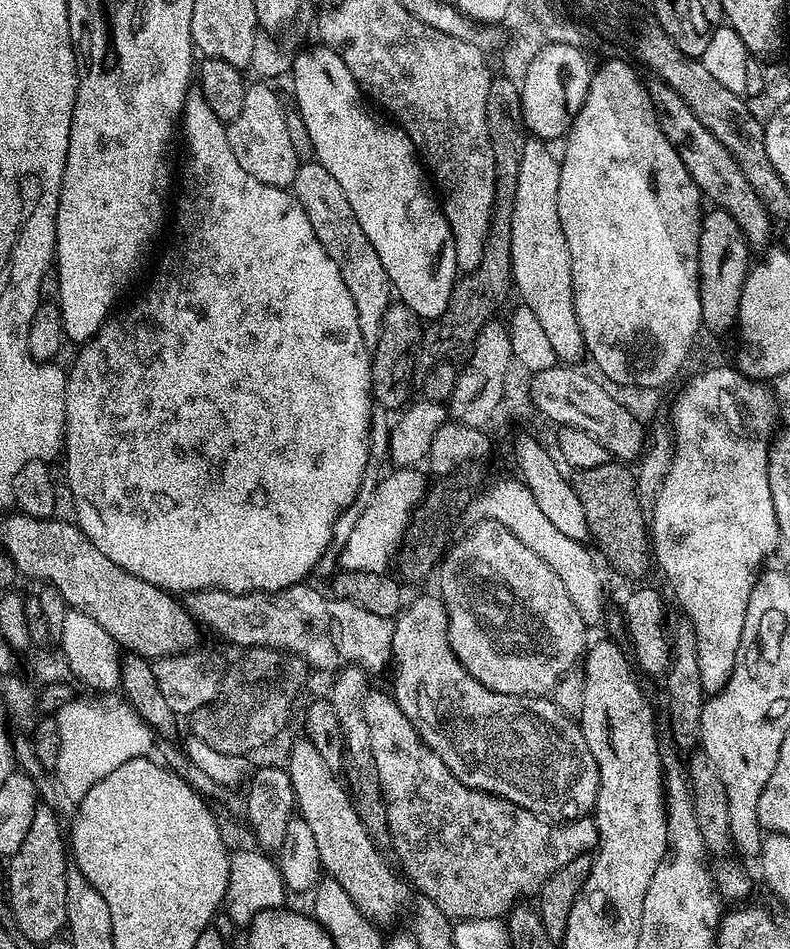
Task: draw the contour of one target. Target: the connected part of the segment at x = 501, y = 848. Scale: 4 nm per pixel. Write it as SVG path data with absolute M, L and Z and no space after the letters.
M376 690L369 691L368 695L365 696L362 701L366 726L370 728L370 734L372 735L372 763L376 770L376 780L380 784L380 794L384 797L384 817L388 823L388 840L390 841L390 845L392 844L393 850L396 851L396 860L400 863L401 868L399 868L399 871L401 873L403 873L402 871L405 872L403 875L406 877L407 883L411 885L411 887L413 884L413 886L420 891L419 895L423 897L423 899L434 902L434 906L438 906L438 910L442 910L456 922L471 919L495 920L503 917L505 913L509 911L509 908L515 905L521 898L528 898L524 896L535 897L537 893L539 893L540 887L543 886L559 868L566 866L566 862L591 853L593 849L595 849L600 839L600 835L596 829L595 819L581 818L556 823L543 816L536 816L530 810L526 810L506 798L493 796L491 792L483 792L482 790L471 788L462 782L458 782L458 778L454 778L454 774L450 774L446 762L442 762L442 758L435 756L422 742L422 738L417 734L414 730L414 726L406 718L406 714L402 714L396 697L389 694L387 691L384 692L376 692Z

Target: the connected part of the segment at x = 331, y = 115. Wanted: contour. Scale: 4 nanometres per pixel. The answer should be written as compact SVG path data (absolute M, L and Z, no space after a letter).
M313 44L313 48L304 48L293 55L290 81L291 95L300 108L306 130L310 130L310 142L314 142L315 159L326 166L326 170L334 174L338 186L342 186L354 210L354 218L358 218L358 226L362 226L366 238L370 238L370 246L378 250L378 259L382 261L399 303L414 310L421 321L434 321L442 310L446 310L446 302L450 302L452 285L458 276L452 231L448 219L444 217L443 207L434 195L419 155L403 128L384 124L382 119L366 110L365 97L354 82L354 74L350 74L346 62L342 62L339 54L324 44Z

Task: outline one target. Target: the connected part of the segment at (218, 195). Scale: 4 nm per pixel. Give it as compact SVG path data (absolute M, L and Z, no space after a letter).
M192 90L192 91L189 91L189 93L188 93L188 97L187 97L187 98L186 98L186 102L185 102L185 103L184 103L184 115L183 115L183 117L182 117L182 136L183 136L183 132L184 132L184 136L185 136L185 138L186 138L186 139L188 139L188 161L186 161L186 162L185 162L185 164L184 164L184 181L182 181L182 182L181 182L181 184L180 184L180 181L179 181L179 184L178 184L178 192L179 192L179 188L180 188L180 196L181 196L181 200L180 200L180 201L178 201L178 202L177 202L177 204L176 204L176 229L174 229L174 230L173 230L173 232L172 232L172 245L170 245L170 246L169 246L169 248L168 248L168 249L166 249L166 250L165 250L165 252L164 252L164 257L162 257L162 258L161 258L161 260L160 260L160 269L158 269L158 270L157 270L157 272L156 272L156 277L154 277L154 278L153 278L153 280L152 280L152 285L150 285L150 286L149 286L149 288L148 288L148 289L146 289L146 290L145 290L145 292L144 292L144 297L142 297L142 298L141 298L141 300L140 300L140 301L138 301L138 302L137 302L137 304L136 304L136 305L134 305L134 306L133 306L133 308L132 308L132 317L130 317L130 318L129 318L129 320L124 320L124 321L122 321L122 322L121 322L121 324L120 324L120 328L115 328L115 326L114 326L114 325L112 325L112 322L108 322L108 323L105 323L105 325L104 325L104 327L103 327L103 329L102 329L102 332L103 332L103 334L97 334L97 335L95 335L95 336L93 336L93 337L92 337L92 339L91 339L91 340L89 340L89 341L88 341L88 343L87 343L87 344L85 344L85 345L83 345L83 347L81 347L81 348L80 348L80 349L79 349L79 351L77 351L77 352L80 352L80 353L78 353L78 354L77 354L77 356L76 356L76 361L74 361L74 362L73 362L73 364L72 364L72 368L71 368L71 367L69 367L69 368L68 368L68 369L67 369L67 374L68 374L68 385L67 385L67 386L66 386L66 398L65 398L65 399L64 399L64 401L65 401L65 402L66 402L66 414L65 414L65 415L64 415L64 427L65 427L65 429L66 429L66 439L65 439L65 441L64 441L64 447L63 447L63 449L62 449L62 461L63 461L63 460L64 460L64 468L65 468L65 470L66 470L66 471L68 471L68 488L69 488L69 490L70 490L70 491L72 491L72 500L73 500L73 502L74 502L74 503L76 503L76 516L75 516L75 515L74 515L74 520L75 520L75 523L77 523L77 524L79 524L79 526L80 526L80 528L81 528L81 530L83 530L83 532L84 532L84 533L85 533L85 534L86 534L86 538L90 538L90 542L94 542L94 546L98 546L98 550L102 550L102 554L106 554L106 558L110 558L110 562L114 562L114 563L115 563L115 564L117 564L117 565L118 565L118 566L122 566L122 570L126 570L126 571L127 571L127 572L129 572L129 573L130 573L130 575L131 575L131 576L137 576L137 577L138 577L138 578L142 578L142 582L150 582L150 583L151 583L151 584L152 584L152 585L153 585L153 586L154 586L154 587L155 587L155 588L160 588L160 589L162 589L162 591L164 591L164 592L167 592L167 593L169 593L169 594L189 594L189 593L191 593L191 592L198 592L198 591L202 591L202 590L204 590L204 589L210 589L210 588L221 588L221 589L222 589L222 590L226 590L226 591L227 591L227 592L270 592L270 593L273 593L273 592L277 592L277 591L278 591L278 590L282 590L282 589L283 589L283 588L289 588L289 587L290 587L290 586L294 586L294 585L295 585L295 584L298 584L298 583L301 583L301 582L304 582L304 581L307 581L307 580L308 580L308 579L309 579L309 577L308 577L308 571L310 571L310 570L311 570L311 568L312 568L312 571L313 571L313 569L315 569L315 568L316 568L316 567L317 567L317 565L319 565L319 562L320 562L320 559L321 559L321 558L322 558L322 556L323 556L323 554L324 554L324 552L325 552L325 551L326 551L326 550L327 550L327 548L328 548L328 544L329 544L329 543L330 543L330 542L331 542L331 540L332 540L332 531L333 531L333 530L334 530L334 526L335 526L335 520L336 520L336 519L337 519L337 518L338 518L338 517L339 517L339 515L340 515L340 514L342 514L342 513L343 513L343 512L344 512L344 511L346 511L346 509L347 509L347 508L348 508L348 507L350 507L350 506L351 506L351 504L352 504L352 503L353 503L353 502L354 502L354 500L355 500L355 498L356 498L356 495L357 495L357 494L358 494L358 492L359 492L359 487L360 487L360 486L362 486L362 480L363 480L363 470L364 470L364 469L365 469L365 468L366 468L366 464L367 464L367 458L368 458L368 448L369 448L369 447L370 447L370 446L371 446L371 430L372 430L372 428L371 428L371 420L372 420L372 407L373 407L373 405L374 405L374 401L373 401L373 398L372 398L372 358L371 358L371 355L370 355L370 350L369 350L369 349L368 349L368 347L367 347L367 346L366 346L366 342L365 342L365 341L364 341L364 339L363 339L363 338L362 338L362 330L358 330L358 310L354 310L354 298L350 298L350 290L346 290L346 282L342 282L342 274L341 274L341 273L340 273L340 271L339 271L339 270L338 270L338 266L334 266L334 258L330 258L330 254L326 254L326 250L322 250L322 242L318 242L318 234L314 234L314 226L310 226L310 218L306 218L306 210L302 210L302 206L301 206L301 205L300 205L300 203L299 203L299 202L298 202L298 201L296 201L296 197L295 197L295 196L293 196L293 195L292 195L292 193L291 193L291 191L289 191L289 189L288 189L288 188L275 188L275 187L274 187L274 186L270 186L270 185L269 185L269 184L267 184L267 183L266 183L266 182L258 182L258 178L254 178L254 177L253 177L253 176L251 176L251 175L250 175L250 174L246 174L246 170L242 170L242 166L238 166L238 158L234 158L234 150L230 150L230 142L229 142L229 141L228 141L228 130L227 130L227 127L226 127L226 124L225 124L225 121L222 121L222 120L220 120L220 119L219 119L219 118L218 118L218 114L214 114L214 110L210 110L210 102L206 102L206 98L205 98L205 97L204 97L204 96L202 96L202 95L200 95L200 93L199 93L199 91L196 91L196 90Z

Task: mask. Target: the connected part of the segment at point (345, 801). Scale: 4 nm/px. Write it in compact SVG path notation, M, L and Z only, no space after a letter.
M307 738L299 739L293 742L288 752L286 767L294 786L299 817L310 826L314 842L318 845L321 869L338 882L346 894L350 894L350 900L367 920L377 926L385 926L404 908L405 881L396 880L397 873L392 873L380 857L377 843L357 814L345 781L343 784L334 769L322 762L322 754L318 754L314 742Z

